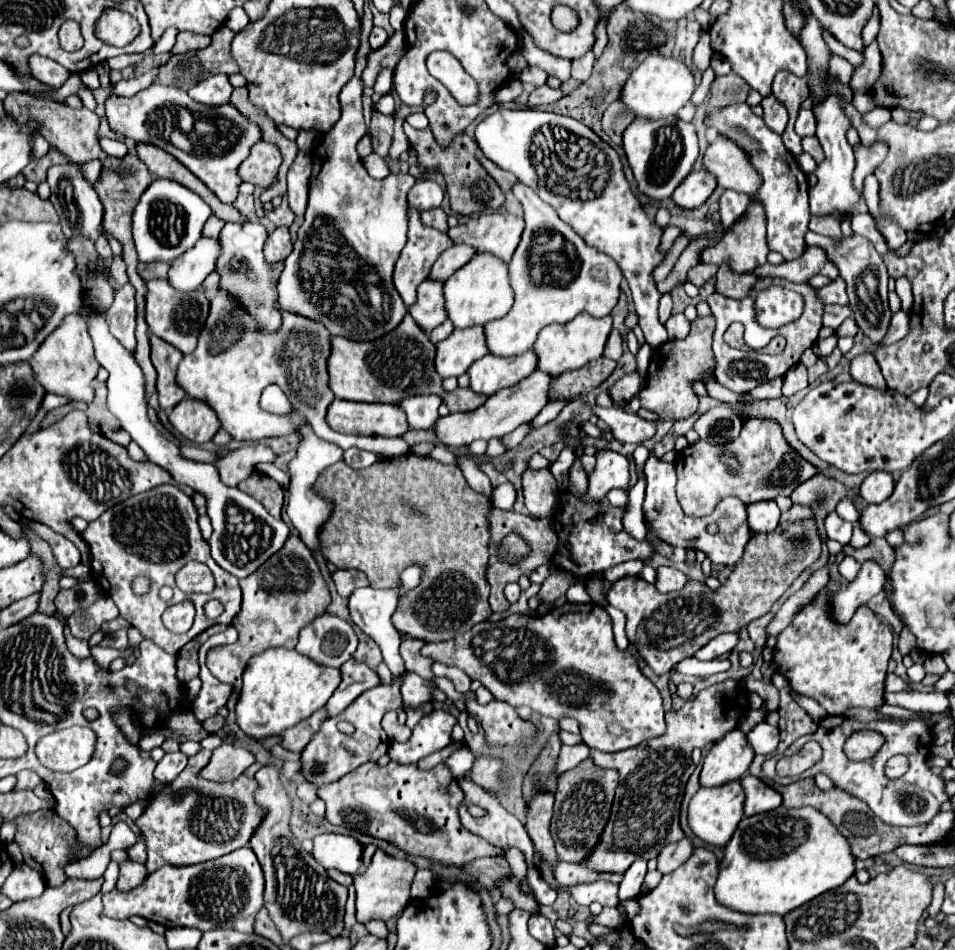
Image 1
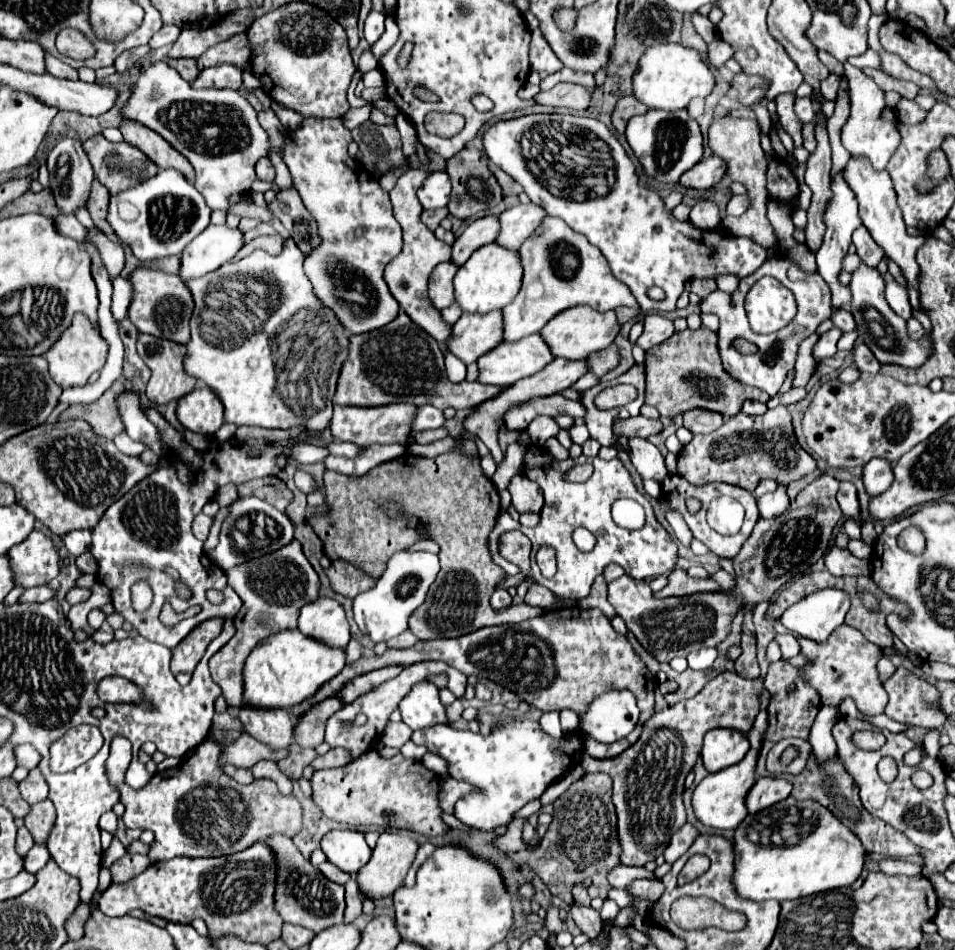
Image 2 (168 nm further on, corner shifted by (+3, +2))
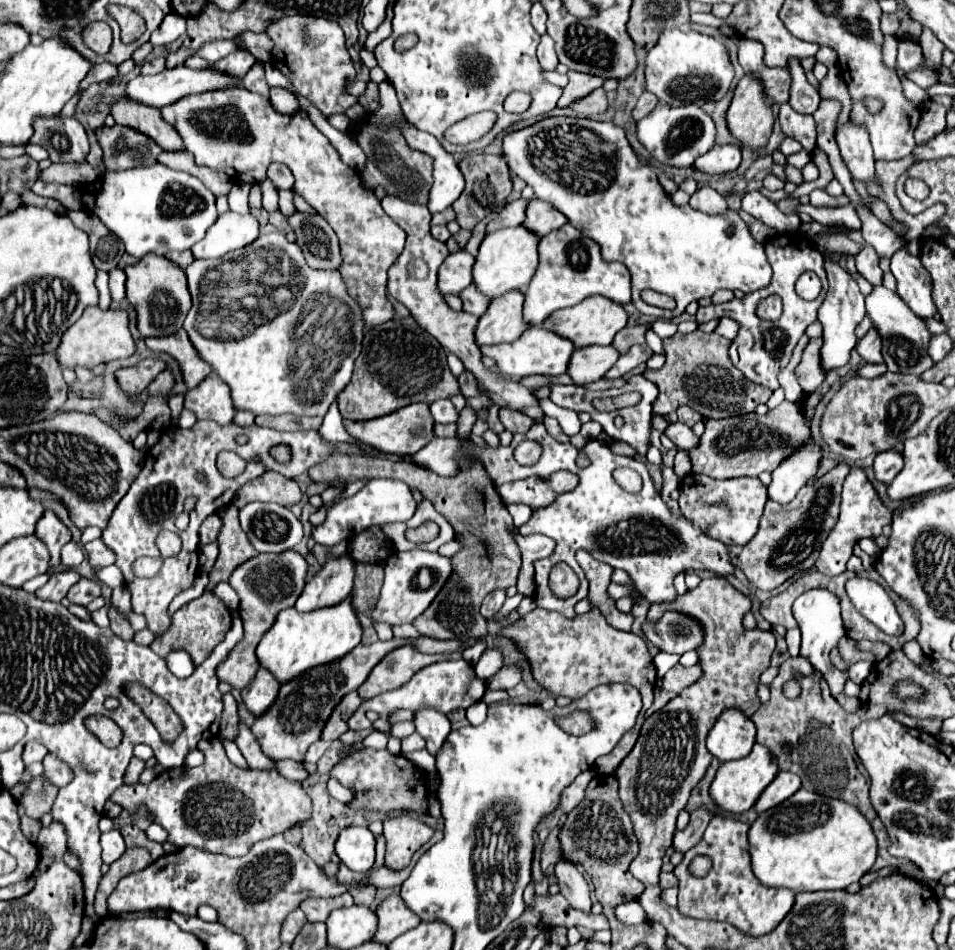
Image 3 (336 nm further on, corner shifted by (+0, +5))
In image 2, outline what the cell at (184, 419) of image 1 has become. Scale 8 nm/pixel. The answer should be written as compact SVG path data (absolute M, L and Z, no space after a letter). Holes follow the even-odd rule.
M197 385L179 399L177 419L185 429L211 437L223 425L223 405L209 387Z

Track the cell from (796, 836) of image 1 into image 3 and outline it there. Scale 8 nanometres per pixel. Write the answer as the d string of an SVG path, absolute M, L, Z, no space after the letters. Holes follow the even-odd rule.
M800 788L780 806L762 812L750 826L748 840L756 878L766 886L782 886L798 892L844 890L848 884L858 882L866 872L870 872L878 856L878 842L872 832L872 826L856 806L852 806L850 802L842 802L838 798L822 800L820 794L808 792L804 788Z

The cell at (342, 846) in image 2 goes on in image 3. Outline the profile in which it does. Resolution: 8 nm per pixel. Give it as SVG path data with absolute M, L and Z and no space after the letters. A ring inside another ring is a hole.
M346 828L336 840L336 854L354 872L366 874L374 866L376 838L368 828Z

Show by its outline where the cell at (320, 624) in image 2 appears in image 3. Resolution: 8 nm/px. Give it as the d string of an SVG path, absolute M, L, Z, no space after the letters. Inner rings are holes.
M350 554L328 558L320 572L306 582L300 598L296 600L296 610L310 612L342 602L352 590L354 566L356 560Z

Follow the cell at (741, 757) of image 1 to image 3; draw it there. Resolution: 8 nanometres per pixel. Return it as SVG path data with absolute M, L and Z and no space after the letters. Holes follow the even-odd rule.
M724 710L708 734L706 746L720 760L738 760L748 756L756 742L754 722L740 710Z

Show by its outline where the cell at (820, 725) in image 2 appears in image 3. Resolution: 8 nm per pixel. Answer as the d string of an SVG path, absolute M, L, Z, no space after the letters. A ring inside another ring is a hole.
M816 588L816 590L808 590L804 592L796 602L794 602L794 618L802 630L802 644L800 644L800 656L806 658L816 670L822 672L824 680L830 686L830 692L836 696L844 690L844 682L846 682L846 674L836 670L830 662L830 650L836 648L838 640L844 636L844 626L842 626L842 618L840 618L840 602L838 596Z

